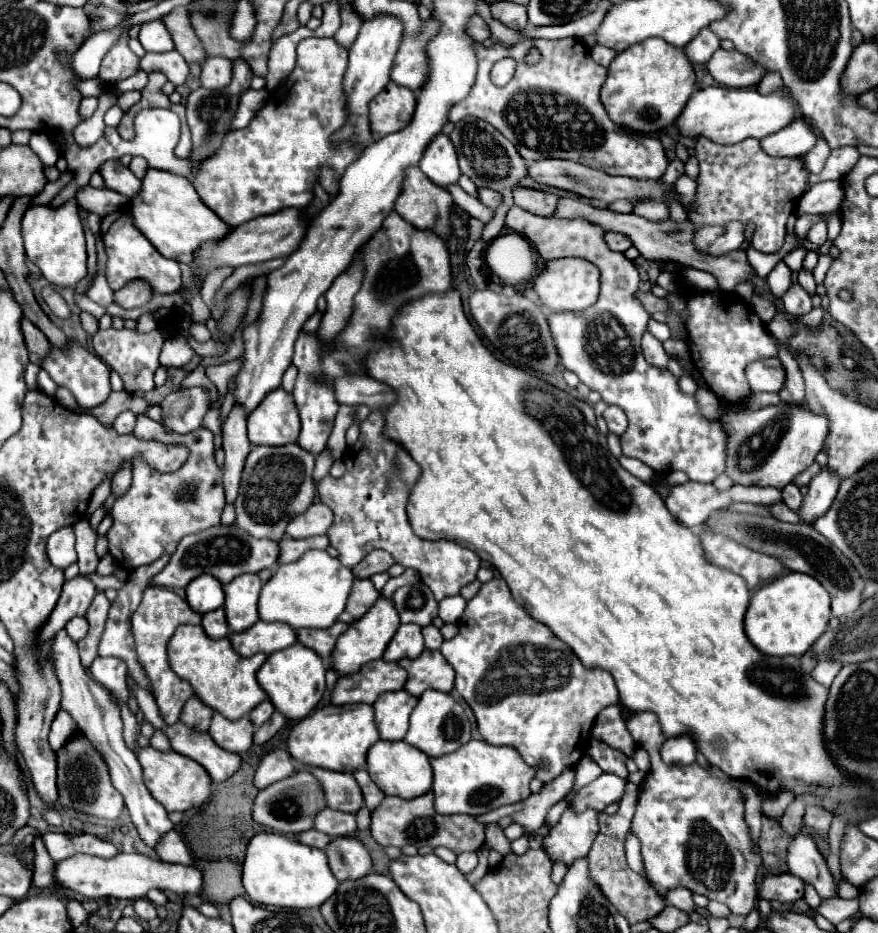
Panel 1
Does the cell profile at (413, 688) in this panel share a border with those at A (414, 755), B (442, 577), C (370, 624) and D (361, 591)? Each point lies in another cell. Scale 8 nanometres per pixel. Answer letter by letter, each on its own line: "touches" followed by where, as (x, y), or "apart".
A: apart
B: apart
C: apart
D: apart

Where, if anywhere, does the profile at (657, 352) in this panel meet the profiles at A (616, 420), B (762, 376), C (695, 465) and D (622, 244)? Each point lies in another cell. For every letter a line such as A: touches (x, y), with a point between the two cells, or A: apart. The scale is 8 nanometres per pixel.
A: apart
B: apart
C: touches (644, 356)
D: apart

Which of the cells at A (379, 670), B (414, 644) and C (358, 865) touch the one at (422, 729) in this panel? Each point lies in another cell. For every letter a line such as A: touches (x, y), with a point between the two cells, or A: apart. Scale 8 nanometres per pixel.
A: apart
B: apart
C: apart

